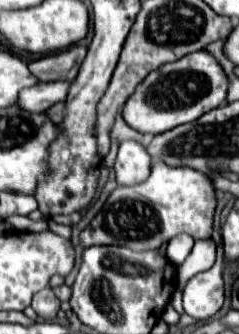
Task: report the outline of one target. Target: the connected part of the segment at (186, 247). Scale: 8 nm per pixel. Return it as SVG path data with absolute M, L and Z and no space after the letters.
M180 234L180 236L176 236L176 238L172 238L170 242L168 242L168 260L172 262L172 264L176 264L176 266L180 266L186 258L188 258L188 254L192 252L192 246L194 246L194 240L192 240L192 236L188 236L188 234Z

